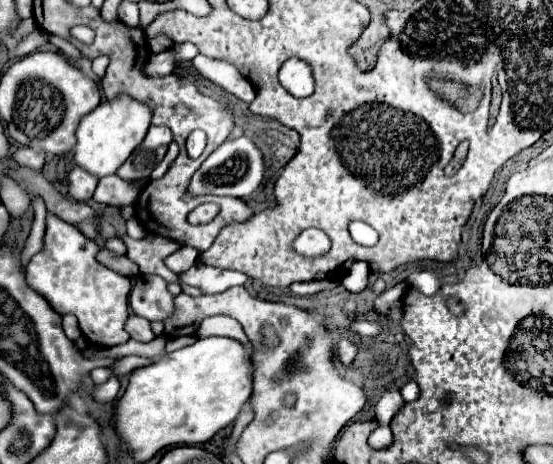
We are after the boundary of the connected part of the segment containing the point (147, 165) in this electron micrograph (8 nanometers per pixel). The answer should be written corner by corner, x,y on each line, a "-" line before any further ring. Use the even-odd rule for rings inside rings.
150,126
142,144
136,148
136,152
132,152
132,156
122,164
122,168
116,174
120,174
124,180
150,178
150,172
158,162
162,162
170,142
172,142
170,128

